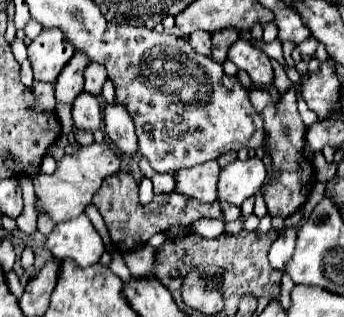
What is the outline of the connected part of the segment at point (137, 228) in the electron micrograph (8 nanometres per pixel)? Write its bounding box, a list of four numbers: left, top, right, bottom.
[92,172,220,252]

